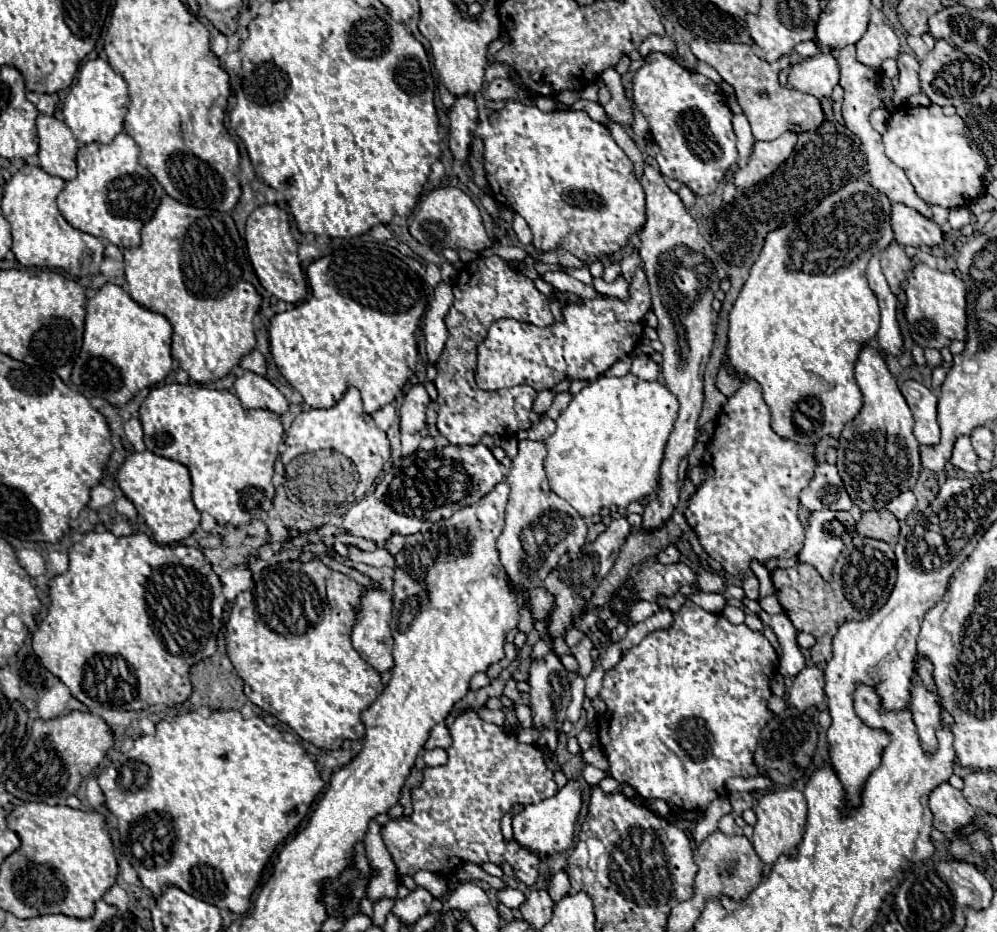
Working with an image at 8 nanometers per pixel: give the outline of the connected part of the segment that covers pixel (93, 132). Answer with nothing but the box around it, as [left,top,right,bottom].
[63,58,129,144]

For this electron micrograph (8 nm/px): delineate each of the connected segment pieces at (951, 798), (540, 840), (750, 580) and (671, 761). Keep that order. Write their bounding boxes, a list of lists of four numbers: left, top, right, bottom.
[[929,782,977,834],[513,782,581,858],[743,574,759,601],[599,600,775,810]]

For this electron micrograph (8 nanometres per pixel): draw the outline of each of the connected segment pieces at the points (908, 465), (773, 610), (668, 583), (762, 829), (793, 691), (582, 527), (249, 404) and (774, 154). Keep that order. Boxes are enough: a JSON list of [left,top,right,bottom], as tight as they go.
[[837,344,921,510],[759,596,783,614],[633,562,695,602],[751,788,807,874],[785,666,825,710],[497,440,587,592],[235,372,289,416],[733,132,797,190]]

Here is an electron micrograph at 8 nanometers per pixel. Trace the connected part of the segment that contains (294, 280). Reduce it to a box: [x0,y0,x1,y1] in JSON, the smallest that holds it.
[245,204,307,304]

